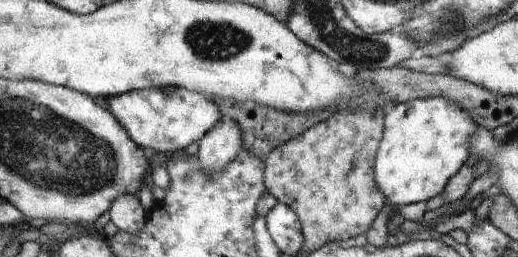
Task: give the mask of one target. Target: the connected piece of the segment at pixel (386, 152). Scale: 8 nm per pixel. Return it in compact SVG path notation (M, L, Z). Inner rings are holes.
M445 97L416 98L395 103L384 113L384 131L374 162L375 182L394 208L415 204L444 192L448 180L467 162L472 154L472 138L478 124L457 103Z

